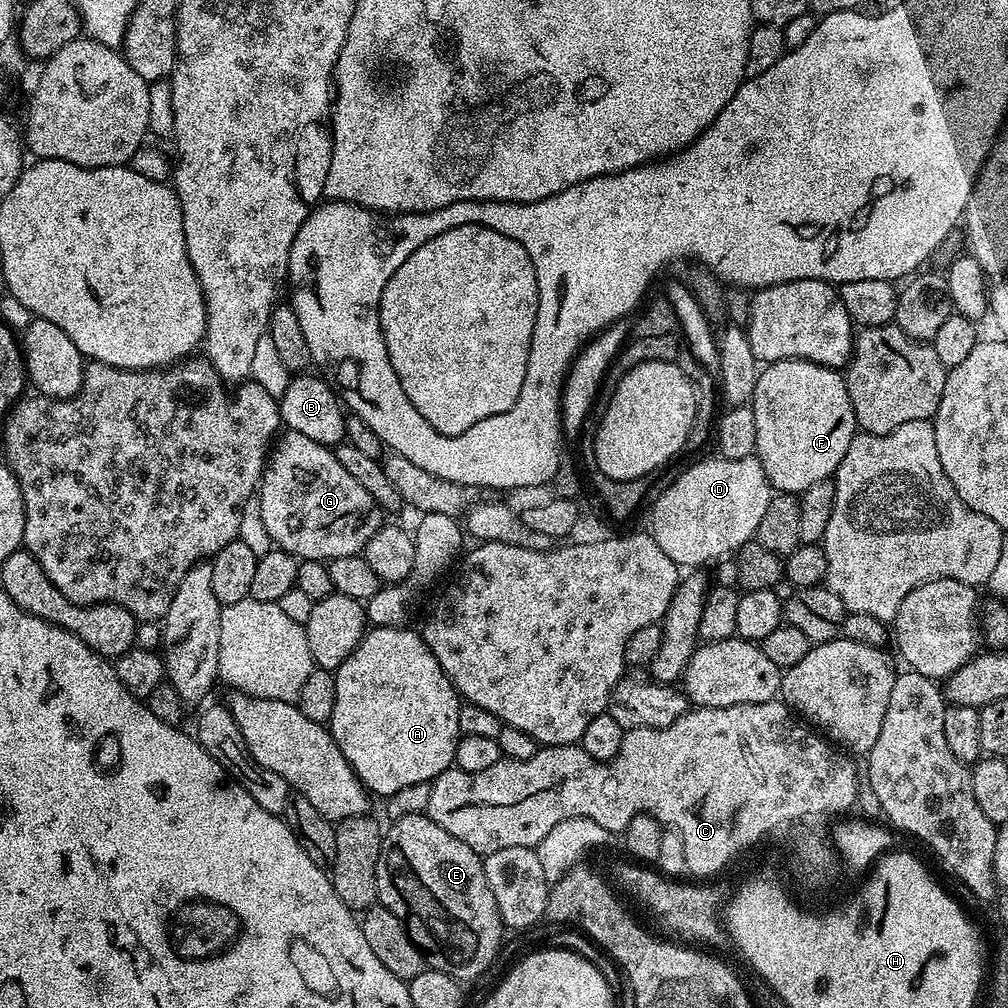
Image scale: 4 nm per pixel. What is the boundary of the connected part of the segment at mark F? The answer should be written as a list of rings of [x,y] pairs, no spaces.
[[[784,359],[767,363],[760,371],[758,382],[755,383],[754,394],[752,395],[752,413],[755,418],[755,456],[762,468],[766,471],[767,480],[772,484],[773,489],[782,494],[799,495],[803,494],[810,486],[816,485],[822,480],[833,477],[838,466],[845,457],[846,450],[849,449],[850,442],[857,433],[858,427],[856,423],[853,405],[849,398],[846,380],[841,371],[835,368],[824,367],[822,364],[812,363],[804,359]]]

